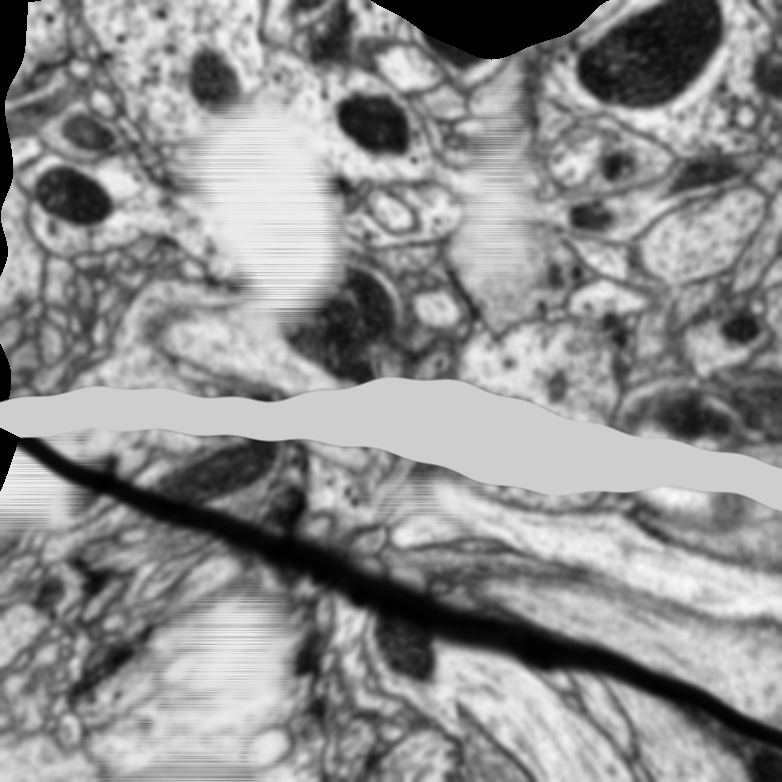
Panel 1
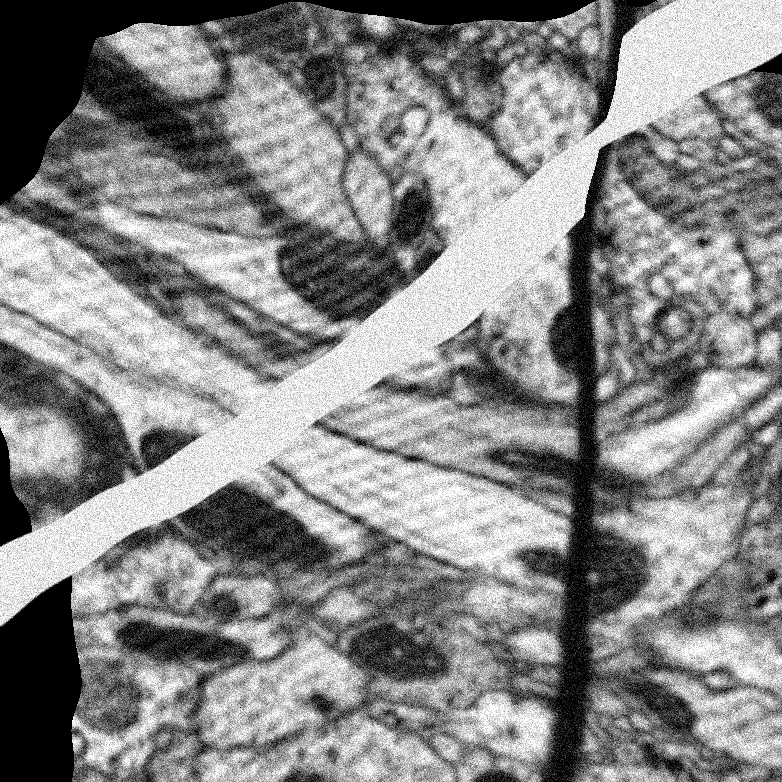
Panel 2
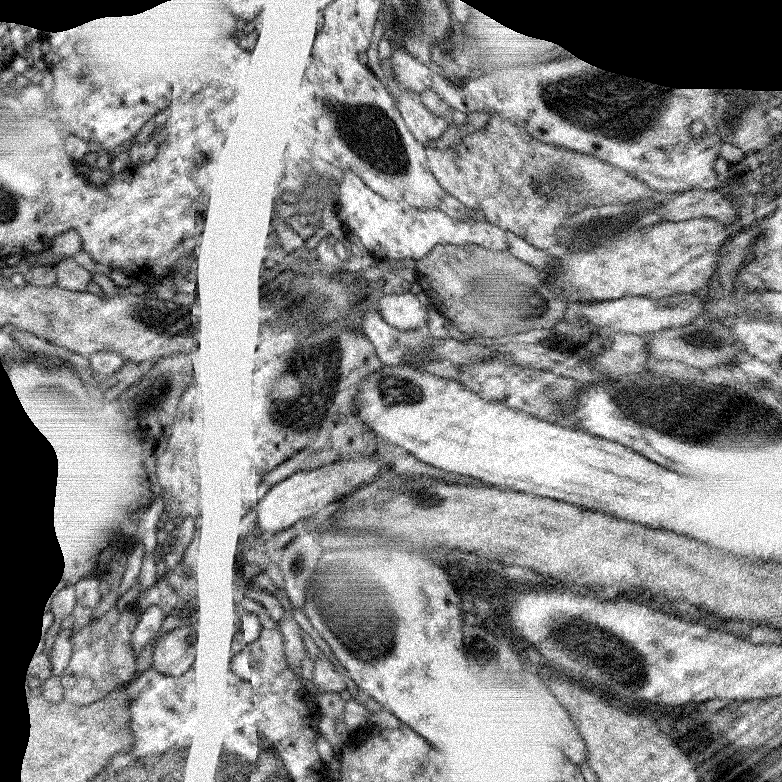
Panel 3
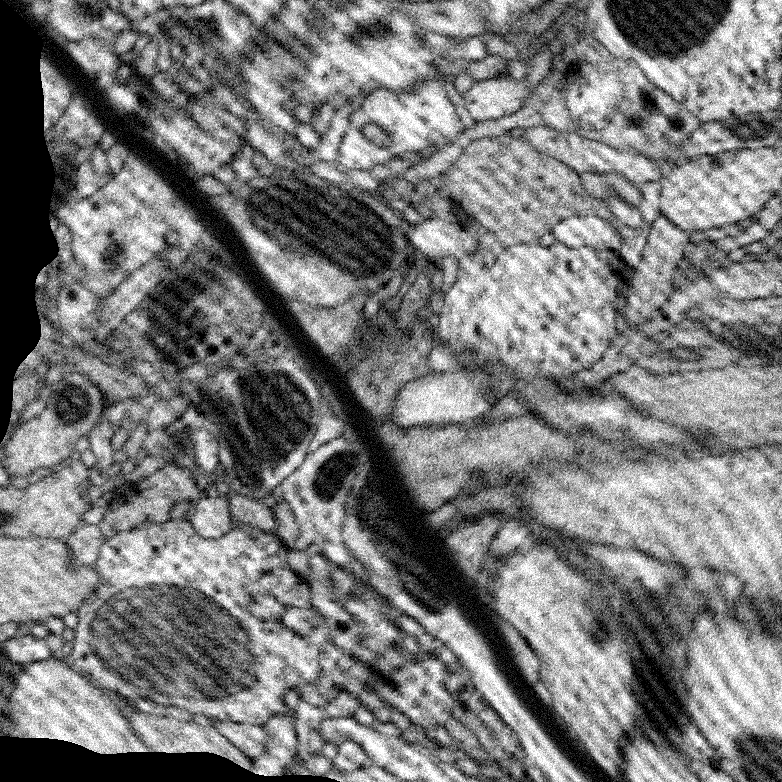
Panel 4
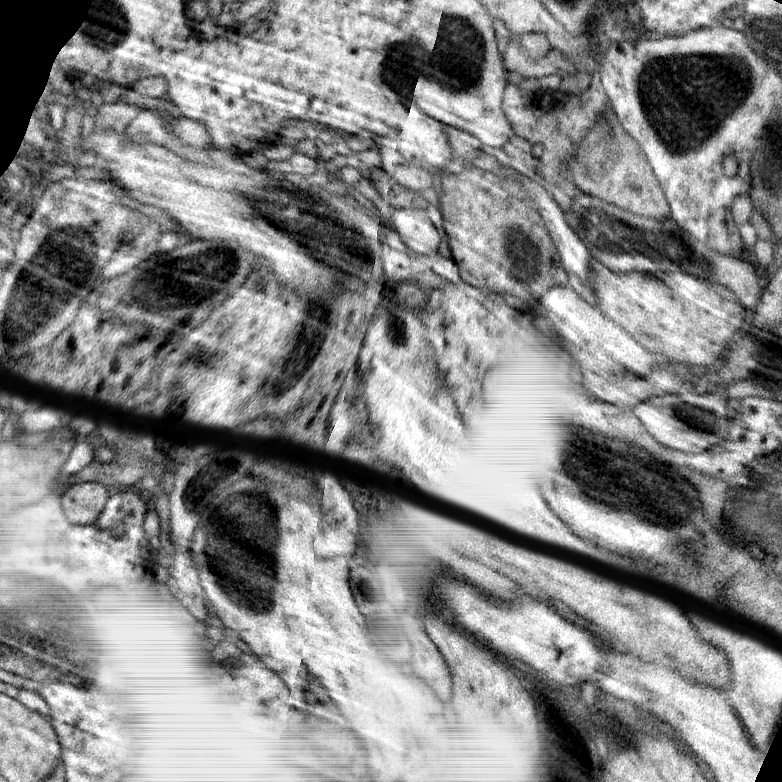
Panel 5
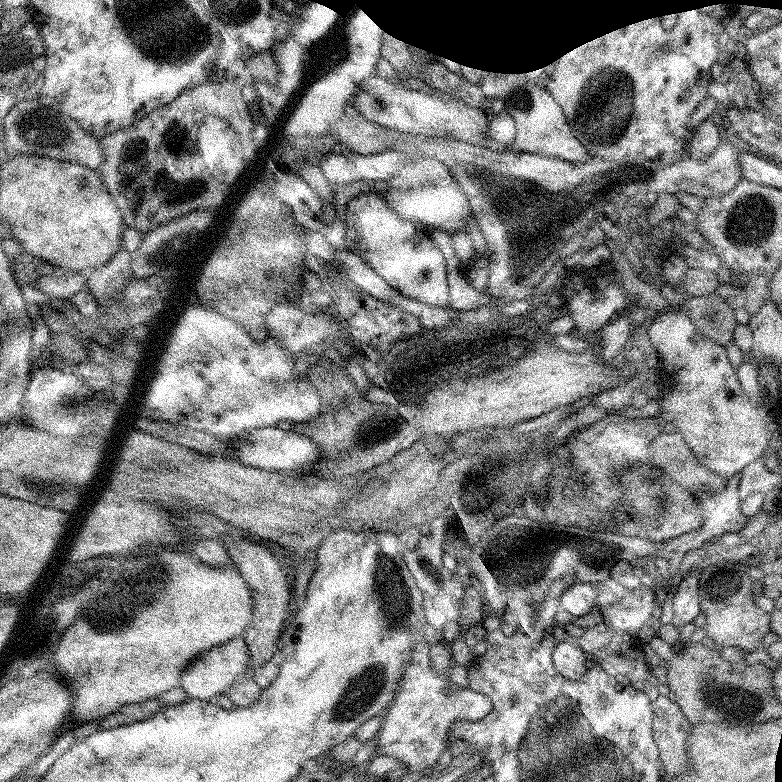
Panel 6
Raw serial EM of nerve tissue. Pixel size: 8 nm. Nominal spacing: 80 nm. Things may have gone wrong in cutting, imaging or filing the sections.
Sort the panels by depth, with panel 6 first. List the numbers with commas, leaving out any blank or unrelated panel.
6, 4, 1, 5, 3, 2

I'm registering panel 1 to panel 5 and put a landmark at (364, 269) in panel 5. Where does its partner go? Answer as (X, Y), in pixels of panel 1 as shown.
(373, 312)

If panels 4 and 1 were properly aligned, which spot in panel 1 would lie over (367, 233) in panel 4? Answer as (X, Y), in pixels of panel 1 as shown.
(381, 306)

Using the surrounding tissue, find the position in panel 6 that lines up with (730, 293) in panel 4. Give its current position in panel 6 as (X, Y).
(33, 336)

